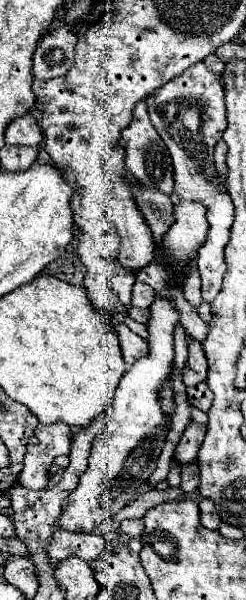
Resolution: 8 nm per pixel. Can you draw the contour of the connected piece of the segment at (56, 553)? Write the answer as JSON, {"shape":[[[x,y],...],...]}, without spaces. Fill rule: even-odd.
{"shape":[[[57,529],[55,535],[51,535],[51,547],[47,547],[47,553],[51,559],[63,561],[67,557],[79,557],[85,561],[97,559],[105,553],[107,541],[101,535],[95,533],[69,533],[63,529]]]}

